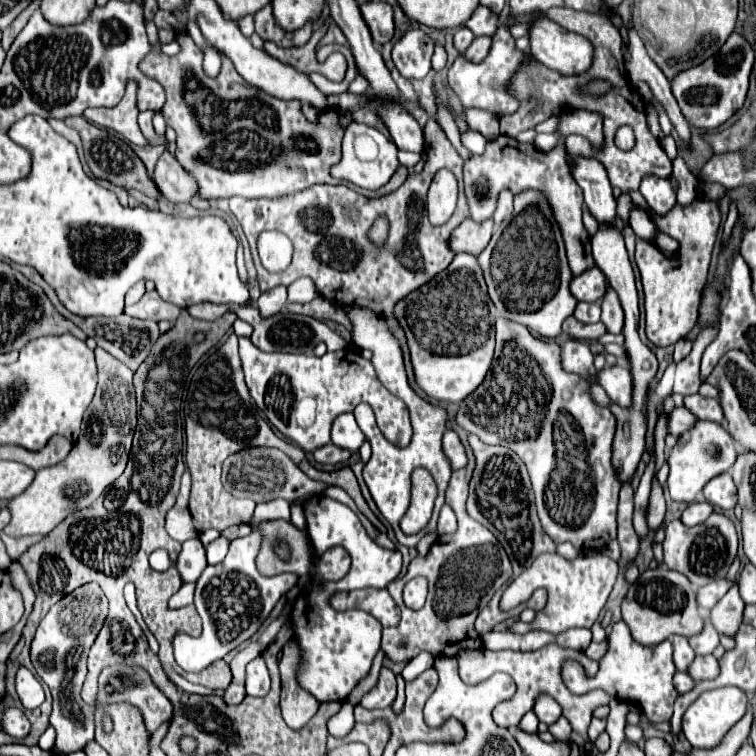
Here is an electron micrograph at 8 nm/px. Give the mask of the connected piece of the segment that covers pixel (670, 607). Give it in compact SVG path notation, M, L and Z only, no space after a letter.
M667 566L645 570L643 574L639 574L621 602L621 614L623 622L631 630L633 640L645 646L659 644L673 634L689 638L699 634L703 628L703 614L695 602L695 590L691 582L683 574L673 572Z

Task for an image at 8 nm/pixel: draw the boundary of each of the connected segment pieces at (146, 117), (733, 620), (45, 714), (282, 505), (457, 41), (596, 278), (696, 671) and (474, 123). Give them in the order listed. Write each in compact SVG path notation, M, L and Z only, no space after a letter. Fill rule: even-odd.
M145 110L145 112L139 112L137 124L139 124L139 128L141 128L141 132L143 132L145 140L149 140L150 145L162 144L166 146L168 142L165 138L165 135L158 135L155 133L152 124L153 114L155 114L153 110Z
M737 584L729 588L729 592L717 602L717 606L711 610L711 622L717 628L719 634L735 636L737 626L741 624L741 614L743 614L745 602L739 596Z
M41 704L39 708L29 710L29 712L25 712L25 714L27 714L27 718L31 720L31 732L29 732L29 736L23 738L23 740L25 740L27 746L35 746L35 744L39 742L39 736L41 736L41 734L47 730L47 726L49 726L51 704Z
M273 500L273 502L261 502L255 508L253 522L263 522L263 520L277 520L285 518L289 520L289 502L287 500Z
M465 26L459 28L455 34L453 34L453 46L459 50L459 52L465 52L467 46L473 42L473 32L469 32Z
M597 268L587 270L585 274L573 276L573 280L571 280L571 284L569 284L569 290L571 290L571 294L573 294L577 300L597 302L597 300L601 300L603 294L605 294L605 276L603 276L601 270L597 270Z
M695 656L695 660L691 662L687 674L699 682L699 680L711 680L719 674L719 666L717 666L717 658L709 656Z
M469 108L465 110L465 118L469 128L483 134L487 140L493 140L499 134L499 118L495 118L495 114L491 112Z

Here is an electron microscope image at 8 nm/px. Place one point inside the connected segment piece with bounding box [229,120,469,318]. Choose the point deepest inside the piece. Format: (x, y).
(328, 225)

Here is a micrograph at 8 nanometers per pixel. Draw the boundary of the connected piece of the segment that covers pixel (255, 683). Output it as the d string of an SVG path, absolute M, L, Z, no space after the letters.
M257 656L255 660L251 660L247 664L247 682L245 682L247 694L265 696L269 692L269 684L271 684L271 678L269 678L265 660L263 660L263 656Z

